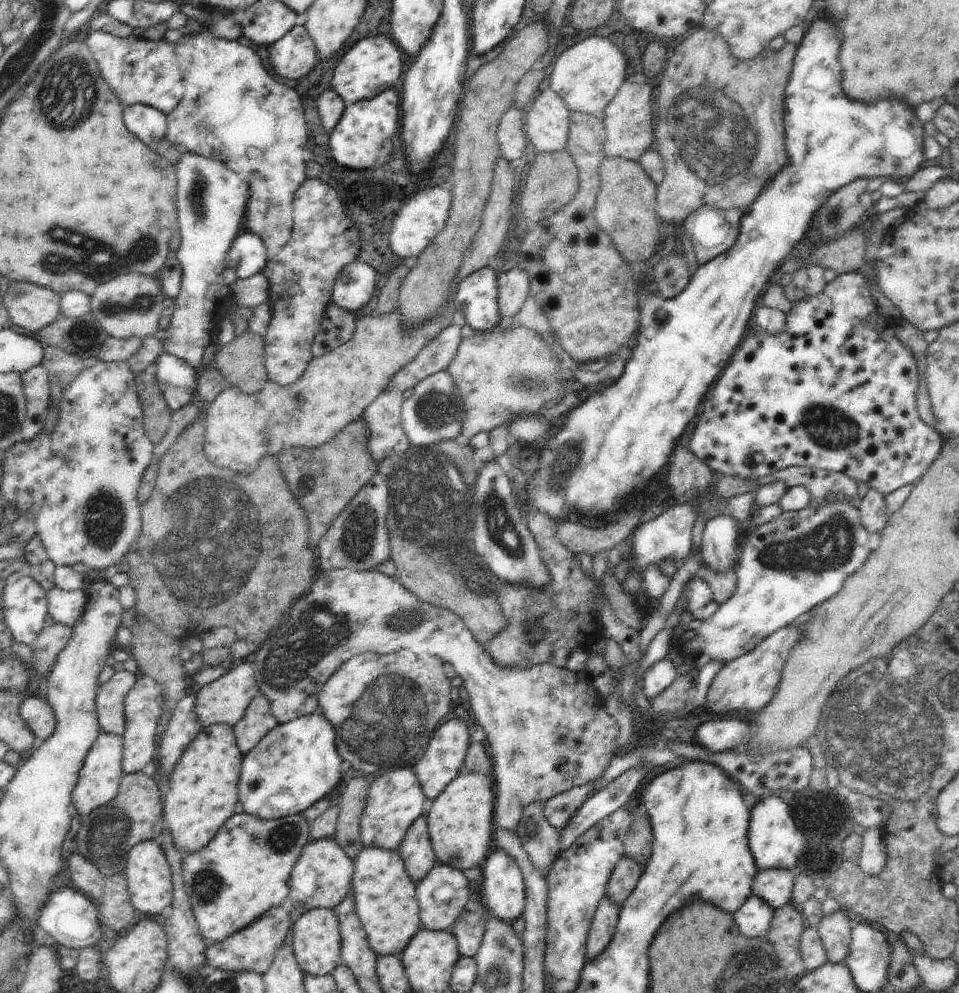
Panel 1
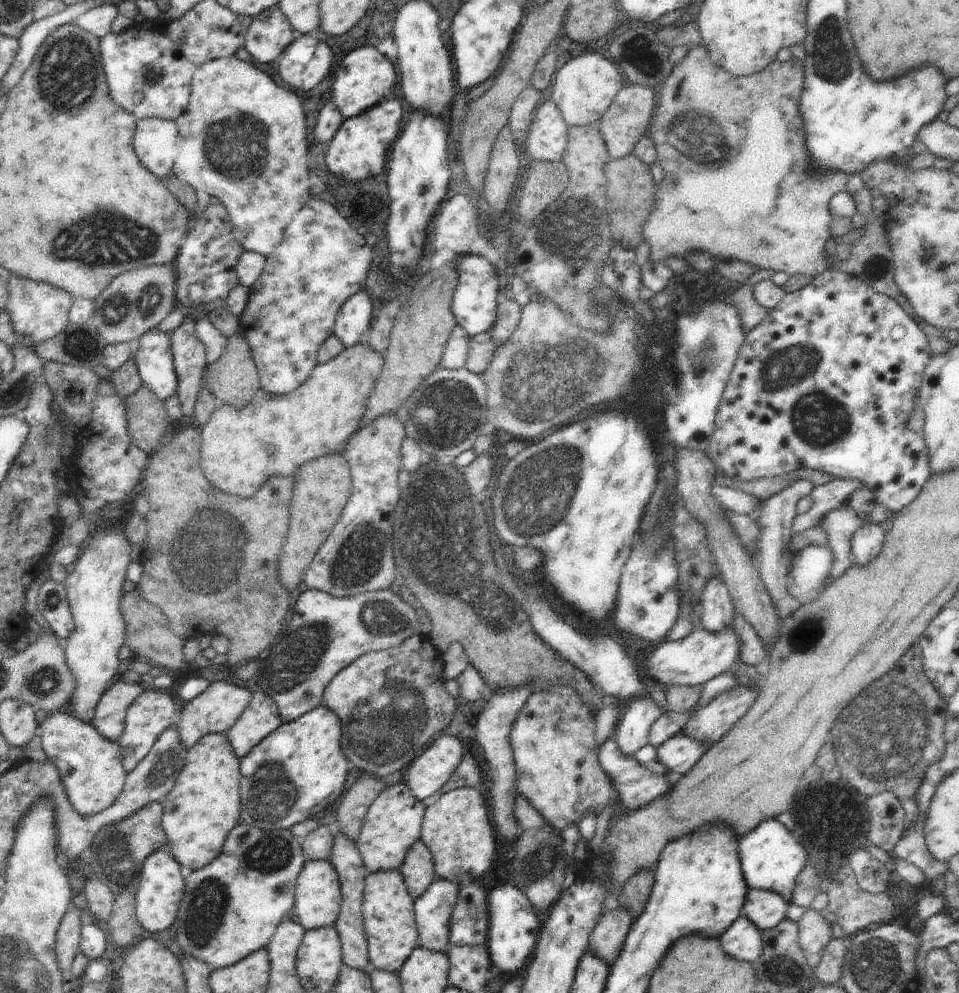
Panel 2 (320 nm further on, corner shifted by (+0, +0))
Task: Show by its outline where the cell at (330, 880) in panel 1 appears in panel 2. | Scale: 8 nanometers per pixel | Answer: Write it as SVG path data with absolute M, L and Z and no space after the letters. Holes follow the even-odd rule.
M310 861L304 863L297 878L295 903L293 906L296 920L306 931L320 927L334 926L341 909L341 882L336 869L329 861Z

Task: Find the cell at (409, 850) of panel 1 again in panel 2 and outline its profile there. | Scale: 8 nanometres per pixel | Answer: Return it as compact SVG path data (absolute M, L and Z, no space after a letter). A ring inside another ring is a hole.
M420 839L409 848L398 871L404 877L410 896L414 900L420 898L436 879L433 856Z

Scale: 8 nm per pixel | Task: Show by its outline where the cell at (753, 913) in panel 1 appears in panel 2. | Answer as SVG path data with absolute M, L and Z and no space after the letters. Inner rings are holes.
M738 917L719 941L728 956L754 964L764 950L761 932L745 917Z

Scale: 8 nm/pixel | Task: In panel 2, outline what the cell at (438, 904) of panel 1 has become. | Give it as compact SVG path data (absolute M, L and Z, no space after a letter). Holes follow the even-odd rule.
M437 878L413 904L418 944L432 952L446 952L449 924L459 891L457 884Z

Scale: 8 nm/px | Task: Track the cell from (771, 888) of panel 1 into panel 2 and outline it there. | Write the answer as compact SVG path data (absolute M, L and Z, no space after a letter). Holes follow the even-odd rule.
M749 888L740 917L745 917L761 931L770 930L784 920L788 907L782 895L774 891Z

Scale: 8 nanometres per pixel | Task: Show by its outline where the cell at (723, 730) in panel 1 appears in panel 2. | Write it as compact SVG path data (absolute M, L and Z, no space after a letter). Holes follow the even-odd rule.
M687 734L674 735L663 742L657 749L657 760L662 763L668 773L686 774L708 750L705 744L690 738Z

